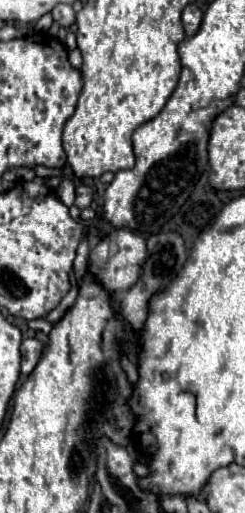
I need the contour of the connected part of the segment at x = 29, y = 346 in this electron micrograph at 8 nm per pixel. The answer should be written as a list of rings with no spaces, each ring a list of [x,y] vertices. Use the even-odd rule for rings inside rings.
[[[24,339],[22,341],[22,375],[28,377],[32,369],[38,365],[44,351],[44,343],[40,339]]]

